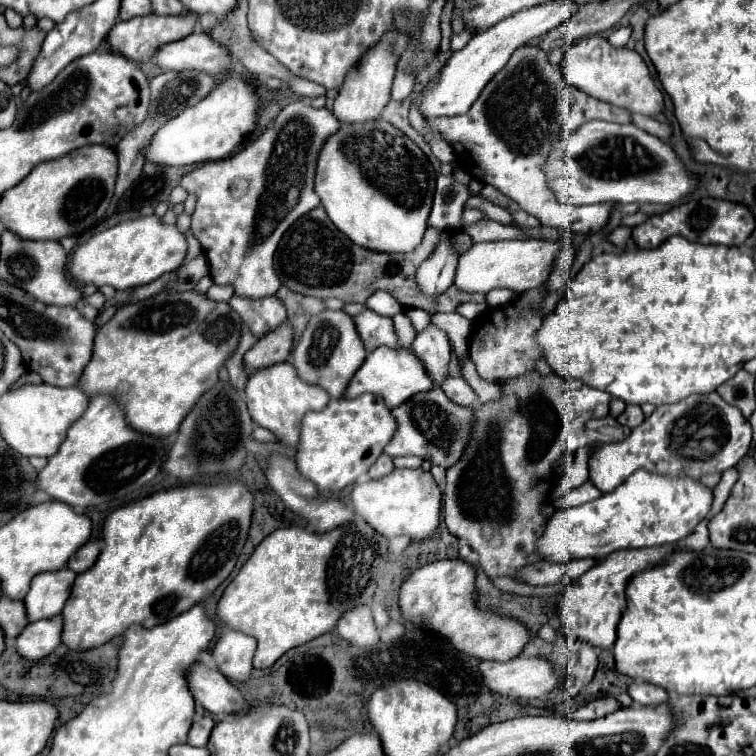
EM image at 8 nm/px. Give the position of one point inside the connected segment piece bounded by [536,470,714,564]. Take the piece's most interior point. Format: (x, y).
(647, 510)

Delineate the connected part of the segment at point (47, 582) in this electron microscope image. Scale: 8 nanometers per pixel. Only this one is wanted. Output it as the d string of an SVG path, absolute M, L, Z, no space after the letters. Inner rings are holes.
M70 568L36 574L24 600L30 622L60 614L70 596L74 580L76 572L72 572Z

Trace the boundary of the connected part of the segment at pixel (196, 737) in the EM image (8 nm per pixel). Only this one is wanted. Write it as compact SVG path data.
M208 716L196 718L196 722L192 724L190 734L188 734L188 744L190 744L190 746L206 746L212 728L214 728L212 718L208 718Z

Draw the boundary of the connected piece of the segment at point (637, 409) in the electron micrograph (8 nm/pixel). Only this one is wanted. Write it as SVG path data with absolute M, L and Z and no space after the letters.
M626 406L626 410L616 420L628 428L636 428L644 422L644 414L640 406Z

